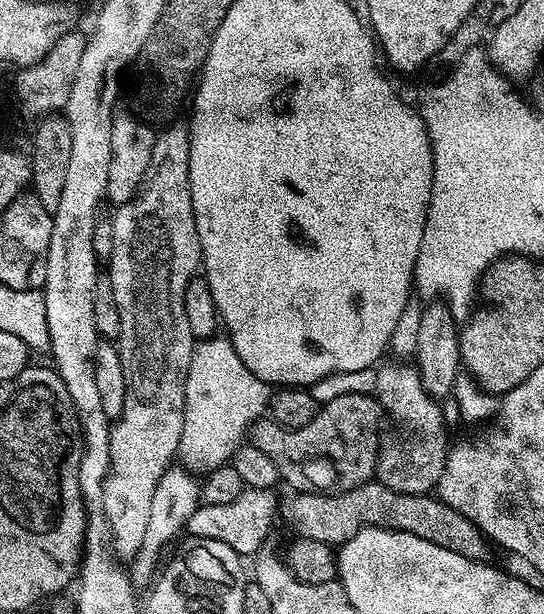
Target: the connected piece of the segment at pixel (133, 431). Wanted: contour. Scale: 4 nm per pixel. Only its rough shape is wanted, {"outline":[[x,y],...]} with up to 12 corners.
{"outline":[[190,130],[111,215],[126,400],[103,512],[136,556],[177,457],[202,266]]}

